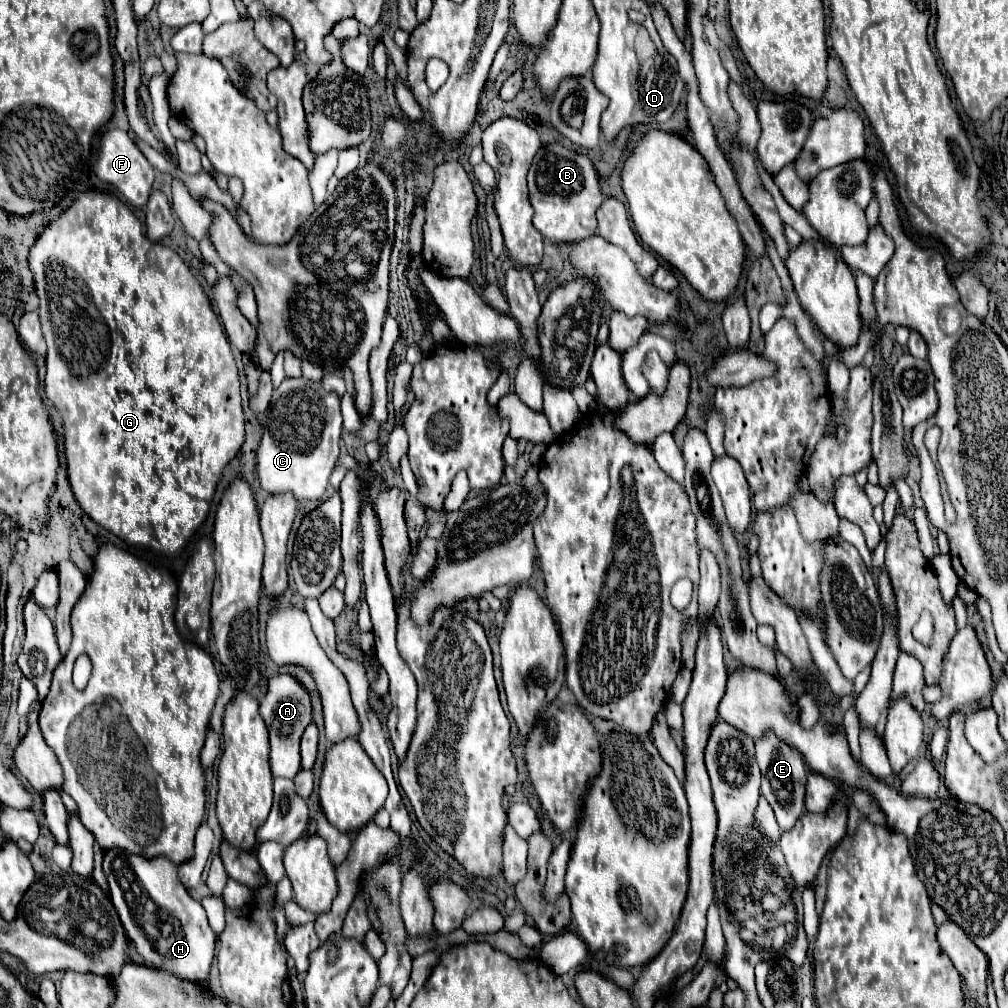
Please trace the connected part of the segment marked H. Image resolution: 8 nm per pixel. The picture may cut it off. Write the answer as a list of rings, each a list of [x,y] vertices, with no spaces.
[[[110,849],[104,853],[104,873],[128,941],[144,961],[154,965],[154,969],[174,973],[178,979],[206,987],[214,959],[216,933],[208,925],[202,905],[194,901],[180,883],[176,865],[166,857],[146,859],[122,849]]]

